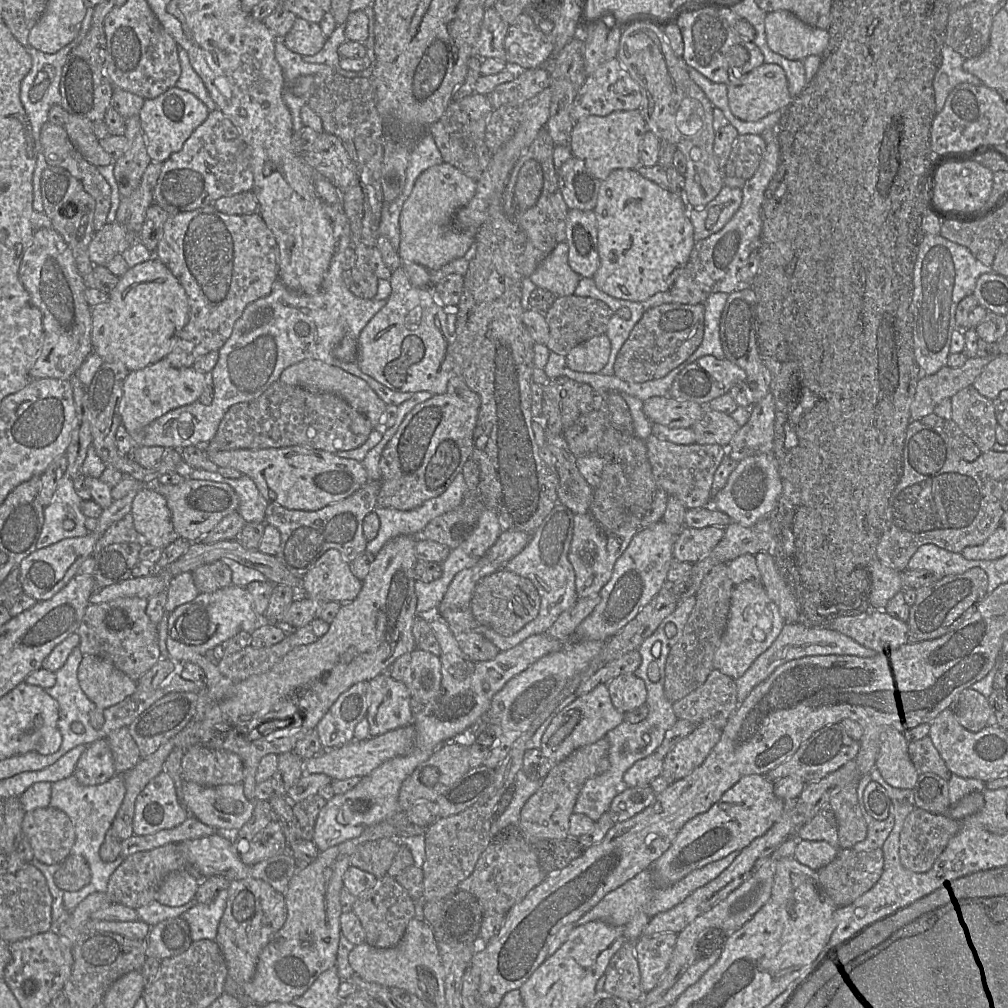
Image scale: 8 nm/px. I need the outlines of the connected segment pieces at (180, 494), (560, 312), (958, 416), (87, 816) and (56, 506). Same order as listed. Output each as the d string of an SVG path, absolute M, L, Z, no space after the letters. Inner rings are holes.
M123 475L121 481L111 489L111 496L113 500L118 500L130 491L139 491L142 487L152 488L166 499L176 534L190 543L200 541L224 517L238 511L239 498L234 489L228 484L208 480L186 479L176 485L161 484L158 481L144 484L129 475Z
M576 295L557 297L544 314L549 326L547 347L551 352L566 356L577 345L602 334L606 334L612 310L601 300Z
M972 385L951 397L952 417L956 425L968 436L982 453L992 450L996 443L995 428L998 425L993 401L981 395Z
M115 774L103 784L85 786L78 782L74 775L62 780L50 782L37 782L31 785L21 796L20 802L26 812L36 808L51 806L65 812L73 823L75 829L75 843L71 854L80 855L87 861L91 880L78 891L64 891L63 904L67 911L73 910L88 895L94 892L106 892L108 881L112 873L123 862L125 858L119 855L114 861L104 862L101 860L99 850L104 842L107 831L119 810L126 793L123 775Z
M65 472L59 481L52 501L44 507L44 522L36 543L38 549L62 539L83 537L89 533L85 527L86 516L81 511L82 501L75 491L73 479ZM66 519L75 523L72 530L63 528L63 521Z

